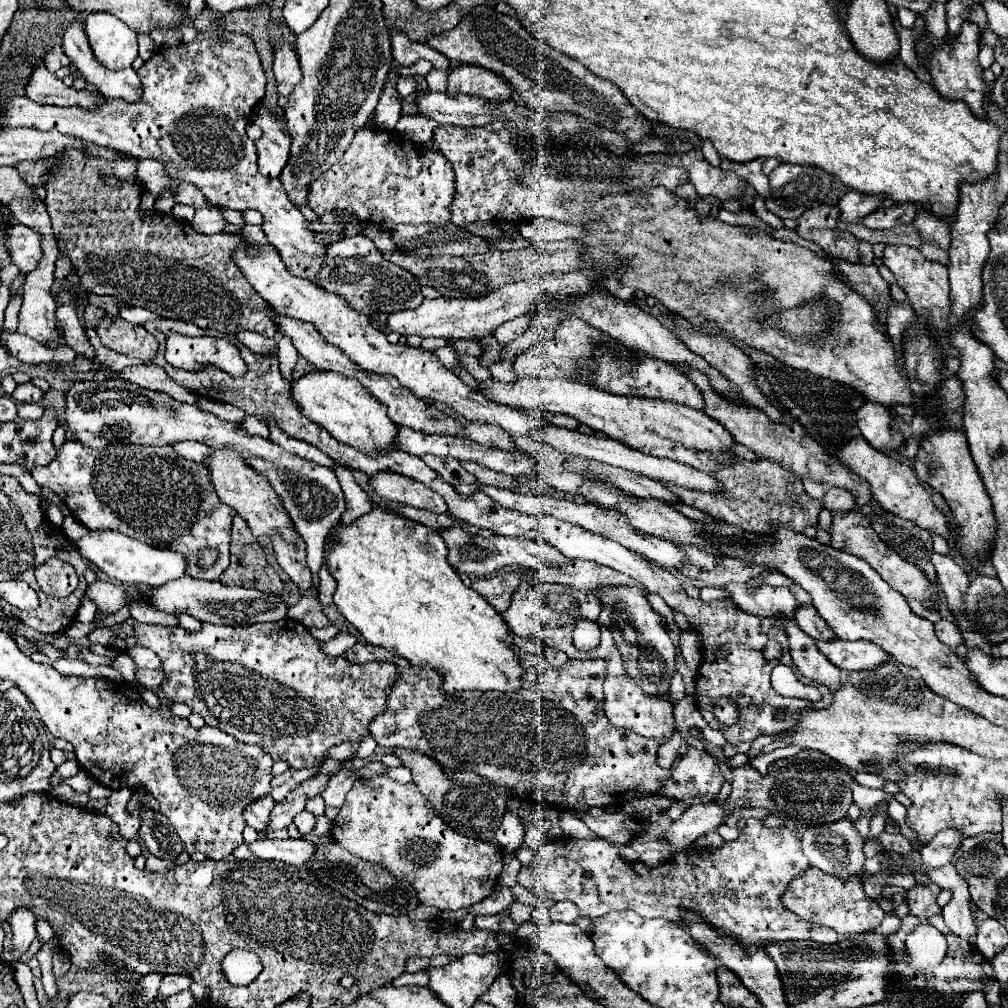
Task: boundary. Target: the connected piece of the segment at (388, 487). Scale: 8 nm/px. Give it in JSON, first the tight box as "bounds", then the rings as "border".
{"bounds":[371,474,447,514],"border":[[[379,474],[371,476],[371,488],[385,500],[407,504],[419,510],[429,510],[435,514],[447,512],[447,504],[437,492],[431,492],[425,484],[419,484],[411,478],[405,476],[395,476],[395,474]]]}

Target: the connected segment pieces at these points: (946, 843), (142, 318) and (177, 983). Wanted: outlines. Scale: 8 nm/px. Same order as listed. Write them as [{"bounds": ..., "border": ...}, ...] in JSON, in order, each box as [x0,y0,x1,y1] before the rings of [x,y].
[{"bounds":[919,828,963,868],"border":[[[949,828],[939,832],[931,842],[927,842],[919,852],[923,858],[923,864],[929,868],[937,868],[937,866],[945,866],[951,862],[953,854],[957,852],[957,848],[961,846],[963,836],[957,828]]]},{"bounds":[119,304,160,325],"border":[[[123,304],[119,308],[119,316],[134,325],[144,325],[148,321],[159,319],[160,316],[145,308],[131,307]]]},{"bounds":[155,974,193,1000],"border":[[[179,974],[165,976],[161,980],[161,986],[159,986],[159,992],[157,992],[155,1000],[163,1000],[163,998],[167,998],[171,994],[177,994],[181,990],[187,990],[191,984],[193,984],[193,980],[189,976],[179,976]]]}]

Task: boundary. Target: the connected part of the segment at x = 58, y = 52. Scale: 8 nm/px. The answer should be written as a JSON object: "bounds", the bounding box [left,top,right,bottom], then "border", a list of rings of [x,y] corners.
{"bounds":[45,48,69,72],"border":[[[55,48],[55,52],[49,52],[45,56],[45,66],[51,70],[51,72],[57,72],[61,66],[69,66],[69,58],[65,56],[65,52],[61,48]]]}

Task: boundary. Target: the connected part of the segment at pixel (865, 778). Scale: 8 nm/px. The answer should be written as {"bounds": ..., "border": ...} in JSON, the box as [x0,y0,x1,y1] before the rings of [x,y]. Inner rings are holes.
{"bounds":[855,772,885,788],"border":[[[857,772],[855,774],[855,780],[861,784],[861,786],[867,786],[867,788],[883,788],[885,780],[879,778],[877,774],[869,774],[869,772]]]}

